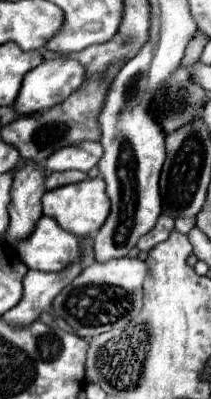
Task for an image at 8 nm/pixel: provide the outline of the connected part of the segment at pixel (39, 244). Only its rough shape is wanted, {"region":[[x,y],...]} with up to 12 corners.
{"region":[[42,216],[16,246],[32,270],[60,272],[80,258],[80,240]]}

